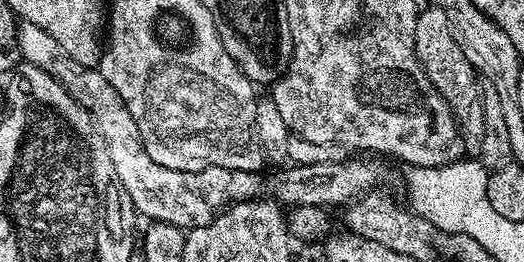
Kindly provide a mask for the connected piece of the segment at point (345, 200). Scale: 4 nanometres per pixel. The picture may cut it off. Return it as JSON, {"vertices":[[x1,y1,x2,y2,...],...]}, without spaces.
{"vertices":[[20,21,18,23,17,50,23,53,22,61,26,65,36,66,49,72,49,76,53,76,53,80,57,80,65,88,65,92,69,92,69,96,73,96,73,100,77,100,77,104,81,104,81,108,85,108,91,113,101,132,101,140,105,140,105,148,109,148,109,160,113,160,113,172,117,172,117,180,122,193,131,201,132,207,136,211,139,209,151,222,173,224,180,226,186,232,209,224,231,203,253,202,256,198,264,197,265,191,274,201,287,208,297,206,322,206,324,208,340,206,343,208,356,201,360,196,376,189,375,181,379,178,378,172,369,163,362,162,359,159,362,157,359,156,351,156,348,162,332,160,330,162,314,162,304,166,291,164,286,168,276,169,279,171,272,178,265,179,264,182,262,178,264,175,253,170,205,168,201,172,177,172,177,168,165,168,162,164,157,164,157,160,152,160,149,152,145,152,141,132,137,128,133,116,129,116,129,108,125,108,121,96,117,96,117,88,113,88,113,84,109,84,109,80,105,80,103,73,96,67,77,64,77,60,73,60,73,56,69,56,69,52,65,52,65,48,61,48,61,44,57,44,57,40,53,40,53,36,49,36,49,32,45,32,45,28,37,28,37,24,32,22]]}

